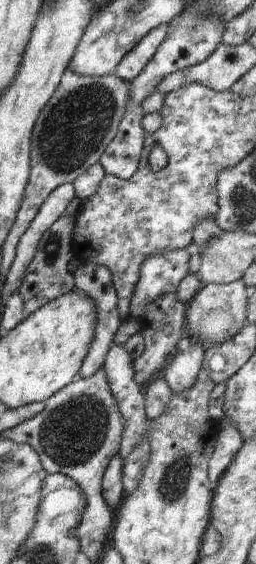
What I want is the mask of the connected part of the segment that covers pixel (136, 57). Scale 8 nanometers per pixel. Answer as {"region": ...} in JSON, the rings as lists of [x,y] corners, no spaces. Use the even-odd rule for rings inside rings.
{"region":[[[168,25],[155,27],[117,64],[115,75],[126,82],[134,80],[157,53],[159,44],[167,37]]]}

